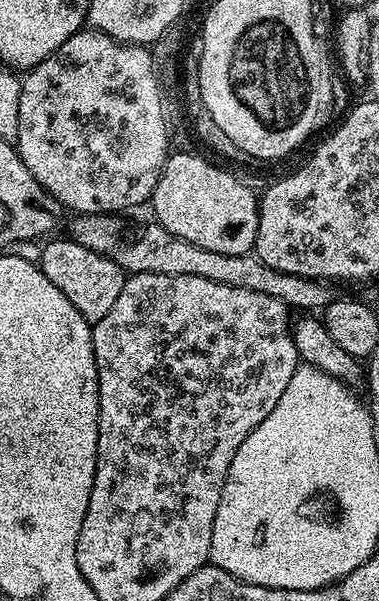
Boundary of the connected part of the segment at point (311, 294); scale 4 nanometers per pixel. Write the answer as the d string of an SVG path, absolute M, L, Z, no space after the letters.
M77 214L72 217L68 235L87 250L95 250L100 256L110 256L126 274L150 272L151 274L175 274L176 276L198 276L223 286L235 286L239 290L255 290L255 294L271 294L279 298L290 309L323 310L335 299L330 285L324 280L308 280L297 274L283 274L283 270L271 270L253 252L247 254L215 254L215 250L203 250L187 238L171 234L162 224L150 222L141 228L137 236L128 240L117 224L105 224L106 217L101 214Z

